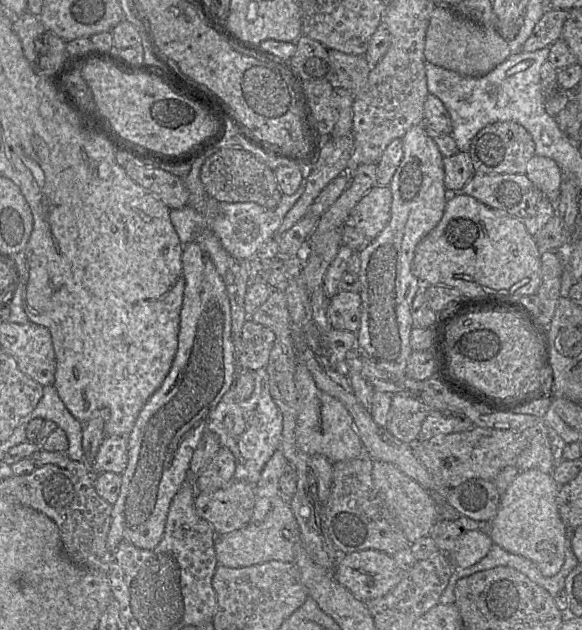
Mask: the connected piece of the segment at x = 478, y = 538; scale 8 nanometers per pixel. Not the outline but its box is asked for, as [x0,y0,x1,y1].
[450,531,493,568]

